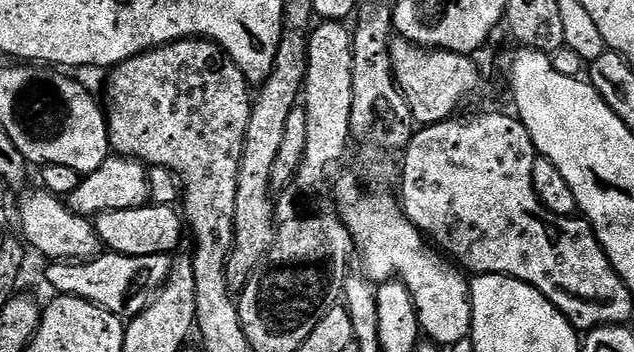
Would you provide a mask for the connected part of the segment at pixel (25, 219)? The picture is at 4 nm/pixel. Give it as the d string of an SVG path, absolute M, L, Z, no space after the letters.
M46 190L31 192L19 204L19 224L23 227L22 239L36 248L51 262L82 262L100 255L101 245L94 223L86 216L78 216L60 197Z

